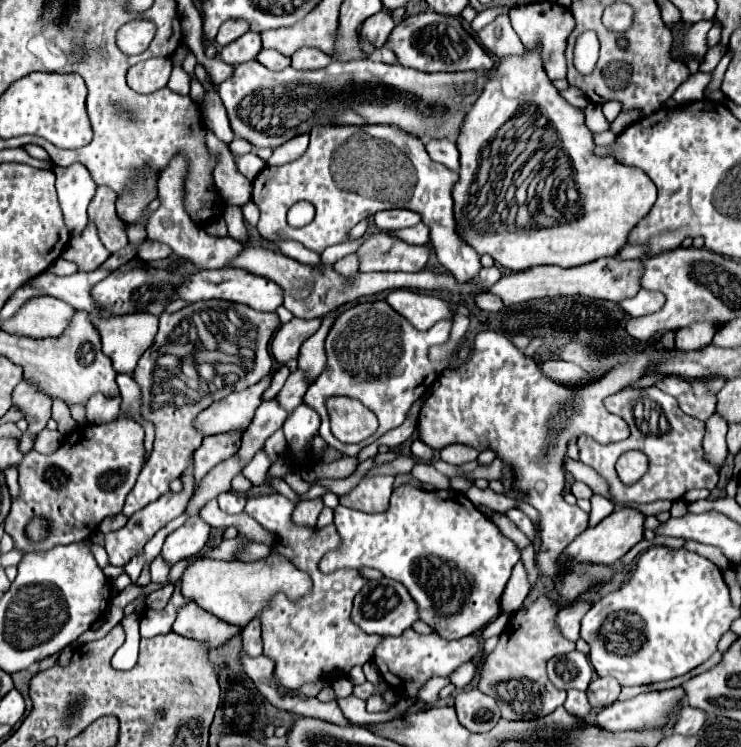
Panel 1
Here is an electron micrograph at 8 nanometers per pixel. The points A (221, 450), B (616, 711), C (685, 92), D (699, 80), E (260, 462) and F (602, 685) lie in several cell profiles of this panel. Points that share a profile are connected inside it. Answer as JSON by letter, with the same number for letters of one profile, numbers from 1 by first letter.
{"A":1,"B":2,"C":3,"D":3,"E":4,"F":5}

